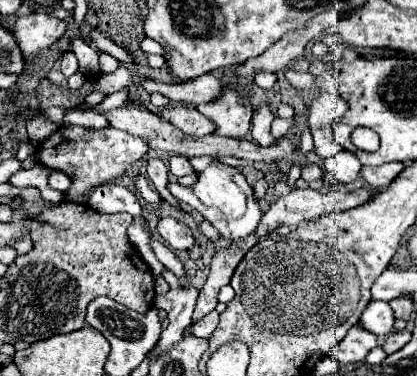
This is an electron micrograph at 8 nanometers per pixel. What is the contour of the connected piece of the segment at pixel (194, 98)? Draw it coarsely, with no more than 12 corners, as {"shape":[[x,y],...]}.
{"shape":[[212,73],[192,81],[165,84],[147,80],[138,86],[173,101],[192,105],[218,99],[224,83]]}

